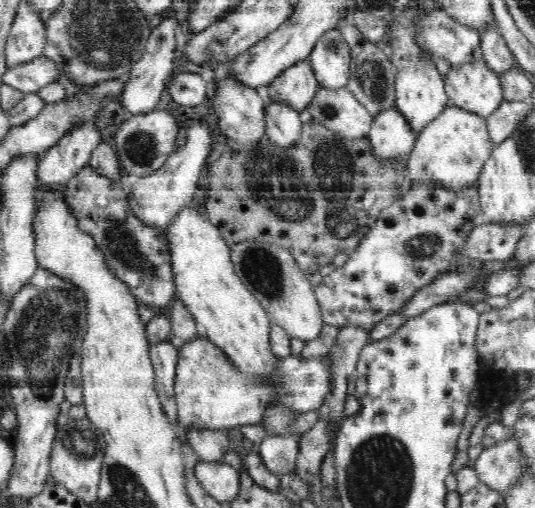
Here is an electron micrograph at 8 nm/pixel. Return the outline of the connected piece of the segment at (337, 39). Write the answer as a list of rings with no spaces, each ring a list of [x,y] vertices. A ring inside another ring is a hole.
[[[339,29],[324,33],[308,61],[322,88],[340,89],[351,76],[351,49]]]

